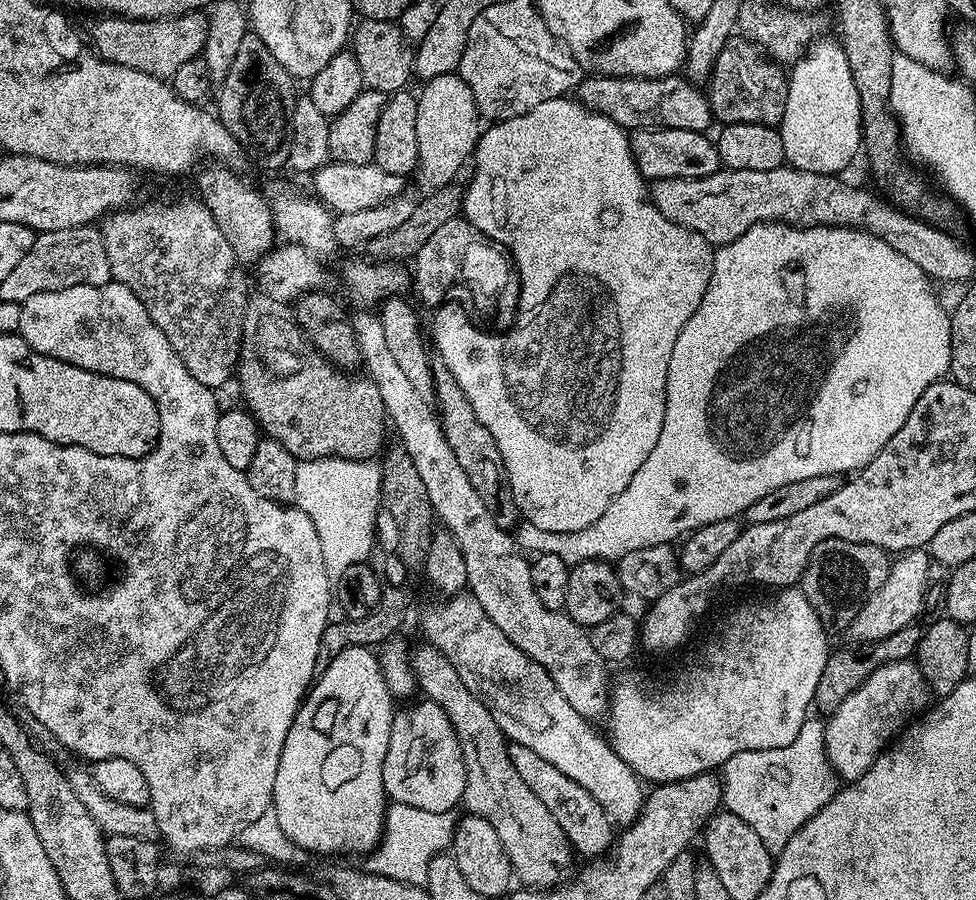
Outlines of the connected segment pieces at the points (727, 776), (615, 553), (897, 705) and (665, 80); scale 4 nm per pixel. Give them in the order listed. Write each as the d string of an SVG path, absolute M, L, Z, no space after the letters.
M788 743L781 748L746 748L738 754L727 757L722 765L722 804L727 811L738 814L758 838L768 847L769 852L778 854L794 838L794 834L806 821L819 812L823 804L836 794L838 790L832 782L833 777L827 771L823 772L814 761L808 760L808 752L803 743Z
M765 222L750 226L746 230L746 234L742 234L740 238L734 238L729 244L719 245L712 258L710 286L706 286L706 294L702 298L702 302L698 302L698 310L694 310L694 314L690 314L690 322L686 322L686 326L682 326L682 334L678 334L678 342L674 342L674 351L670 354L670 370L666 370L666 408L662 418L661 433L658 434L658 440L654 442L654 448L650 450L650 454L646 454L646 462L642 462L642 466L638 466L638 474L634 474L634 478L630 478L630 486L626 486L626 490L622 490L622 494L618 494L618 498L614 498L614 502L610 502L610 506L606 506L606 514L602 514L602 518L598 518L598 522L577 532L541 532L538 536L540 539L539 551L558 554L558 558L562 558L562 562L566 562L569 566L580 564L584 560L599 560L603 556L619 558L626 555L628 551L679 541L685 534L694 532L710 522L739 517L750 506L754 506L754 502L758 502L758 498L770 494L770 490L774 490L777 486L786 486L789 482L799 482L801 478L814 478L822 474L831 476L852 474L866 467L878 454L878 450L882 450L882 446L886 446L886 442L890 442L890 438L894 438L894 434L898 434L898 430L902 430L902 422L906 422L906 418L910 418L910 410L914 410L914 402L918 402L918 398L922 398L922 394L931 384L943 380L949 375L950 354L952 353L952 317L949 309L947 307L944 309L940 305L939 298L932 293L932 287L934 287L933 281L914 262L910 262L908 258L898 254L897 250L894 250L894 247L888 245L881 237L873 236L872 233L856 226L797 226L787 222Z
M915 659L892 660L878 666L870 678L850 693L827 717L824 752L832 763L831 771L851 782L866 774L881 752L929 707L930 689Z
M680 74L670 76L658 76L655 78L633 78L631 76L601 76L593 75L591 78L581 79L580 87L575 89L575 99L579 100L595 112L610 117L618 122L625 130L638 128L677 128L678 130L694 130L695 132L707 133L708 127L714 124L712 105L708 103L707 95L696 88L697 85L691 79Z

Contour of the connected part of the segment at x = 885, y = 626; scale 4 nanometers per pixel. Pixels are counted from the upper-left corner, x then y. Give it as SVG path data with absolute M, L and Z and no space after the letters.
M909 550L897 555L891 561L886 582L870 594L870 598L858 610L854 622L848 625L847 635L853 636L853 641L869 644L875 640L888 638L897 630L902 630L906 626L917 623L921 618L920 614L925 611L925 600L930 587L928 570L930 567L930 557L924 550Z

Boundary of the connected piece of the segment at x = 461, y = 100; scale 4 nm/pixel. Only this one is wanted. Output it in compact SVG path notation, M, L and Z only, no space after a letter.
M457 73L439 75L421 88L423 90L417 97L418 115L415 119L419 154L417 169L428 184L427 187L435 190L453 183L467 158L469 161L475 153L480 133L480 115L470 88Z

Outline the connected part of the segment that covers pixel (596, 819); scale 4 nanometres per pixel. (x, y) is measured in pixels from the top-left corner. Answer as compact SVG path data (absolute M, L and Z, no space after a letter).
M509 743L508 753L510 762L514 762L514 770L518 770L518 778L522 778L522 782L526 782L526 786L530 786L533 794L540 799L542 806L546 806L546 810L554 814L569 845L575 851L577 848L582 855L592 856L588 858L600 858L605 855L604 851L607 853L613 847L613 825L604 815L604 807L585 788L578 786L578 782L566 778L566 774L562 774L558 766L550 766L546 758L540 758L538 754L534 754L530 746Z

